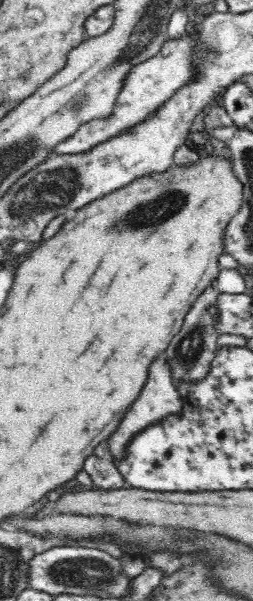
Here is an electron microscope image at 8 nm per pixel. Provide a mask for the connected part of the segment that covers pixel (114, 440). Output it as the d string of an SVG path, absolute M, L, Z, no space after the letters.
M157 354L151 359L147 369L147 379L137 396L137 399L131 404L129 411L123 416L117 431L109 437L109 447L113 459L119 458L124 453L124 445L131 439L135 432L142 430L150 423L163 419L167 414L178 412L182 408L182 398L179 397L174 383L174 368L171 362L163 354Z

